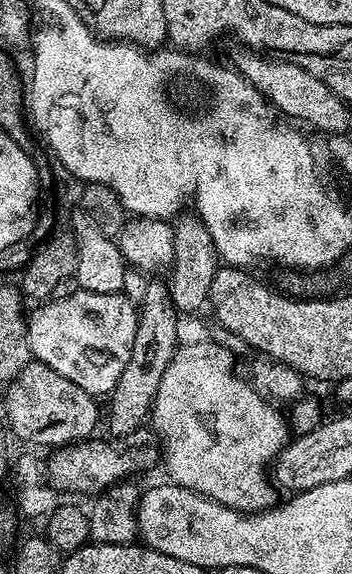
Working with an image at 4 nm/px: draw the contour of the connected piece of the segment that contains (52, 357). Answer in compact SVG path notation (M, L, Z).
M78 290L72 296L67 296L64 299L46 300L35 310L31 309L28 314L28 340L30 341L30 353L35 359L44 364L48 364L48 368L52 368L52 372L60 372L60 376L64 376L64 380L72 380L72 384L76 384L80 388L84 388L84 392L95 396L109 395L113 390L117 381L120 380L121 372L125 365L129 362L129 354L132 352L133 337L136 336L136 328L138 322L138 313L135 303L131 302L126 297L125 293L121 294L97 294L96 292L88 292L87 290Z

